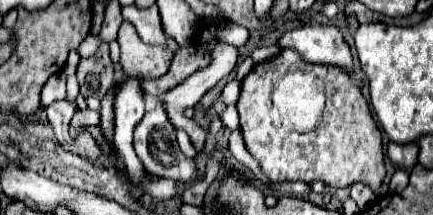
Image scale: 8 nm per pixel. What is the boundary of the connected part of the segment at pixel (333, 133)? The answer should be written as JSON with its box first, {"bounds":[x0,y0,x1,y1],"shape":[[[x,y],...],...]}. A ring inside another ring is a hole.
{"bounds":[236,50,386,194],"shape":[[[280,50],[280,54],[276,58],[272,58],[270,62],[262,62],[262,64],[254,66],[254,70],[242,80],[242,90],[240,90],[240,98],[238,98],[236,106],[238,106],[238,114],[240,114],[240,130],[244,134],[246,150],[260,164],[262,172],[266,174],[266,178],[272,184],[296,182],[296,180],[306,180],[306,182],[324,180],[330,188],[348,188],[352,182],[362,182],[362,184],[370,186],[370,190],[374,194],[380,194],[380,188],[382,188],[382,182],[386,176],[384,152],[382,152],[382,132],[380,132],[378,124],[374,122],[370,108],[368,108],[368,102],[364,100],[356,80],[352,76],[348,76],[344,70],[340,70],[336,66],[308,64],[296,54],[296,50]],[[296,68],[306,70],[306,72],[314,72],[316,76],[322,78],[322,82],[326,86],[326,106],[324,106],[322,122],[314,130],[300,132],[300,134],[282,134],[278,130],[280,126],[274,124],[272,88],[286,72],[296,70]]]}

